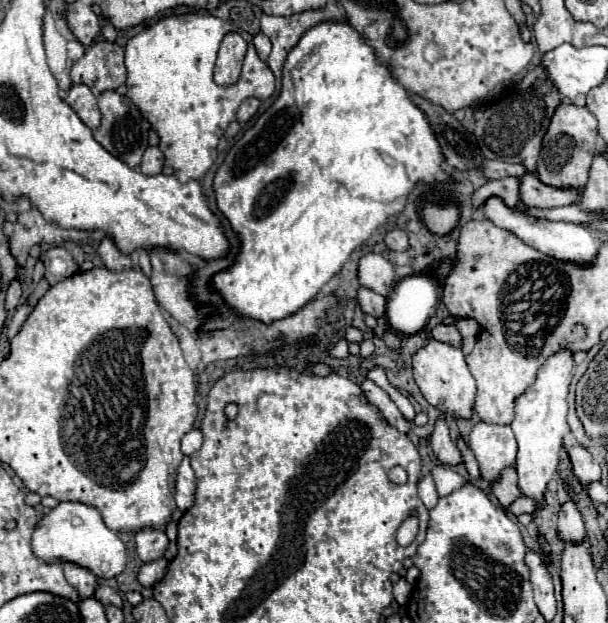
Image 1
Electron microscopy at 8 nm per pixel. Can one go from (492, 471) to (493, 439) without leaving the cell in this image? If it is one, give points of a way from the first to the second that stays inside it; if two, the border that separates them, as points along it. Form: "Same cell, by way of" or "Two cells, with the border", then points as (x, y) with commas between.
Same cell, by way of (490, 456)

